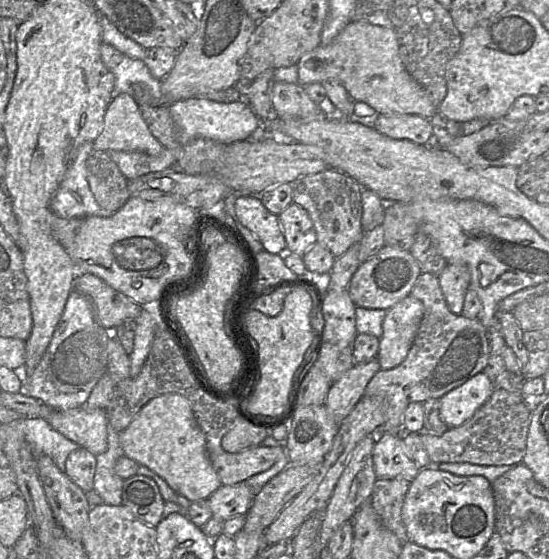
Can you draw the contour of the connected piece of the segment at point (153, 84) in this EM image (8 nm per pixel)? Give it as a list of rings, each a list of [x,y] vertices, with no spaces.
[[[102,44],[100,54],[104,65],[115,77],[112,99],[129,93],[132,84],[143,83],[152,96],[153,105],[166,105],[161,93],[161,80],[151,75],[142,60],[133,60],[109,44]]]

